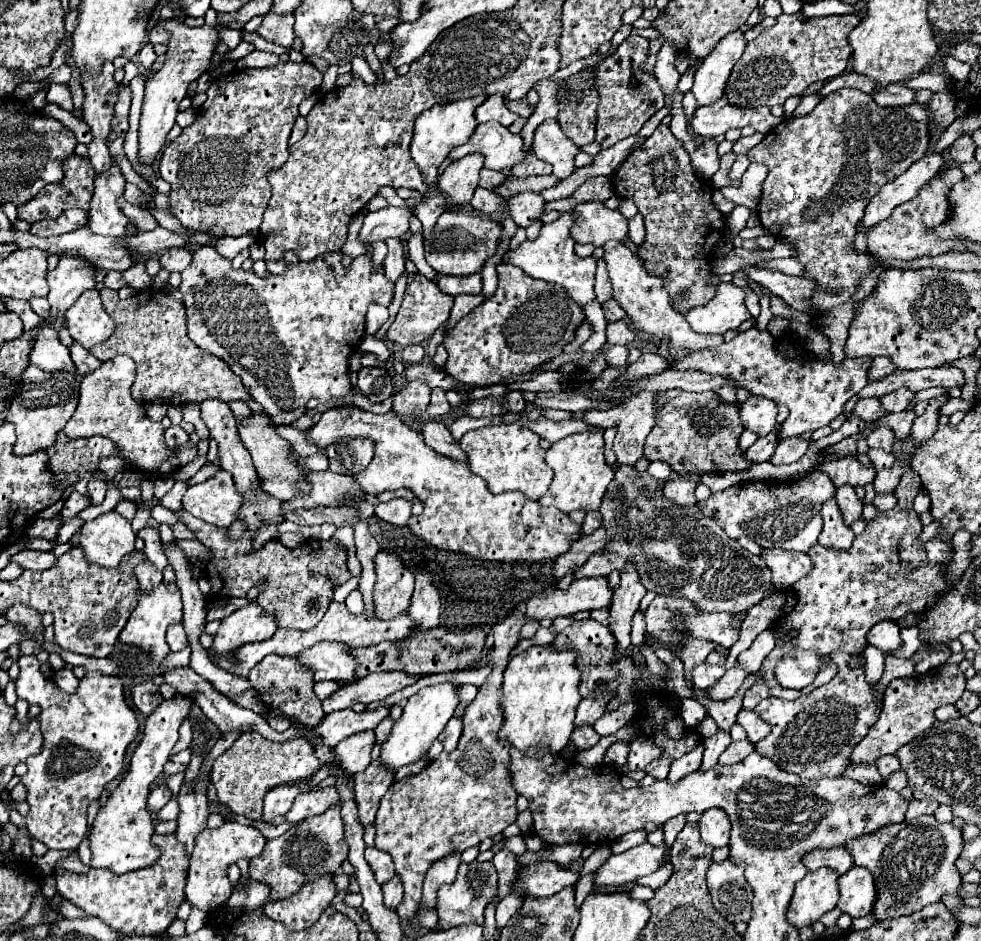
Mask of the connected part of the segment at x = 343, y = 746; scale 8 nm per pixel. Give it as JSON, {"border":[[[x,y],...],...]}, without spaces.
{"border":[[[362,731],[356,733],[334,747],[334,753],[342,765],[342,769],[350,775],[364,771],[370,765],[370,751],[374,747],[376,735],[374,731]]]}

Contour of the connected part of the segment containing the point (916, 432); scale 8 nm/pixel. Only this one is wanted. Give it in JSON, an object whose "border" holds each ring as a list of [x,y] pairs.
{"border":[[[942,395],[942,397],[936,397],[936,399],[930,399],[930,401],[928,401],[926,411],[924,411],[922,415],[918,415],[918,417],[914,419],[914,423],[912,423],[912,433],[910,433],[910,435],[912,435],[914,441],[924,443],[924,441],[928,441],[928,439],[934,435],[934,431],[936,431],[936,427],[938,427],[940,407],[942,407],[948,399],[950,399],[948,395]]]}

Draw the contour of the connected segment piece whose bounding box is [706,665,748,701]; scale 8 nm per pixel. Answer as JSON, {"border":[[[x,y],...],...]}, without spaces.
{"border":[[[734,665],[732,669],[728,669],[724,673],[724,677],[718,683],[714,683],[710,689],[706,689],[706,695],[712,697],[714,701],[726,701],[726,699],[734,697],[734,693],[740,689],[740,685],[746,677],[748,677],[748,673],[742,671],[742,667]]]}

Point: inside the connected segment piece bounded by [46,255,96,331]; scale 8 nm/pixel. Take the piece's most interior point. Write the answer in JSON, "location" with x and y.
{"location":[74,275]}

